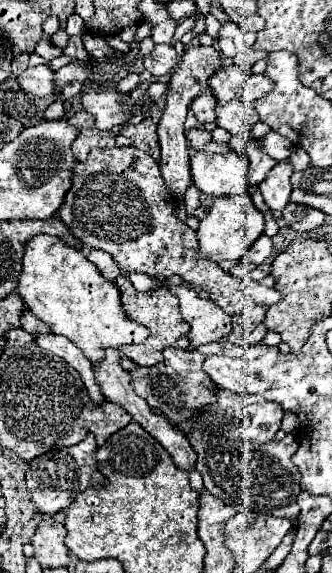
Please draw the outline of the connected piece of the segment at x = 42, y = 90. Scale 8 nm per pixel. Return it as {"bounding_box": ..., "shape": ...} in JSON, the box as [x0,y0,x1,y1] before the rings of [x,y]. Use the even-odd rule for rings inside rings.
{"bounding_box":[17,66,55,98],"shape":[[[33,66],[27,68],[17,82],[21,84],[21,88],[33,96],[45,98],[45,96],[53,96],[55,94],[55,76],[53,70],[49,66]]]}

